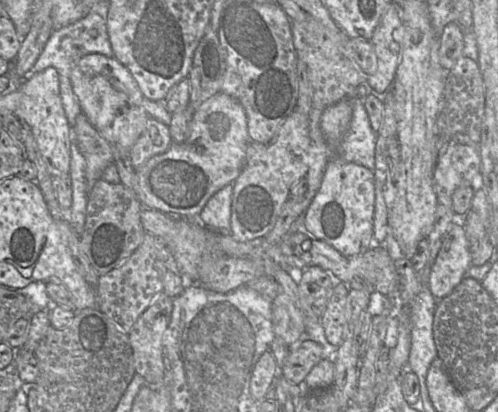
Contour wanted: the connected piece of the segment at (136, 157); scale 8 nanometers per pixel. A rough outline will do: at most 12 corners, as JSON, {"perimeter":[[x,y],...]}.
{"perimeter":[[148,117],[129,150],[136,170],[171,143],[169,127]]}

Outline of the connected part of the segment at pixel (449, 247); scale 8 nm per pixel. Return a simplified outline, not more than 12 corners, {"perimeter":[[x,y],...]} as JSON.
{"perimeter":[[455,220],[443,239],[427,285],[436,299],[466,276],[471,253]]}

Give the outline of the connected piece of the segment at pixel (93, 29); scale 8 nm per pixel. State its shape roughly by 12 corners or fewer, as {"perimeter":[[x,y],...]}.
{"perimeter":[[107,19],[54,29],[31,69],[53,67],[71,127],[82,113],[70,74],[90,53],[114,57]]}

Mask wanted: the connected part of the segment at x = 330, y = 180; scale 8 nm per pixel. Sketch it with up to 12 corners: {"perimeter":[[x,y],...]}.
{"perimeter":[[334,156],[303,228],[344,256],[374,243],[374,171]]}

